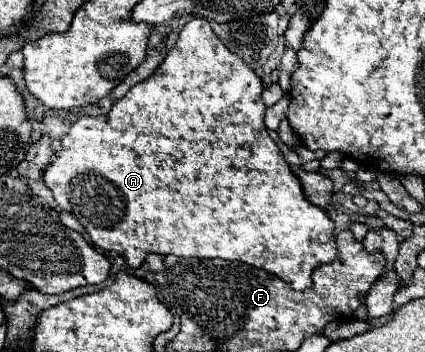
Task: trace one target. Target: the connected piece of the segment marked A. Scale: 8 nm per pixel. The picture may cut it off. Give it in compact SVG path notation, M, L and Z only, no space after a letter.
M191 19L179 33L179 39L175 47L167 53L163 63L155 69L151 77L145 81L133 85L125 97L113 103L111 111L107 115L95 115L95 117L79 117L69 133L61 139L61 151L59 157L45 169L45 183L53 191L55 201L63 211L69 211L79 219L79 223L89 233L95 247L103 251L117 251L125 257L127 265L137 269L147 253L159 253L159 255L177 255L177 257L201 257L201 259L227 259L227 261L241 261L265 271L273 271L283 281L291 283L297 291L303 291L307 287L313 287L311 271L319 265L331 263L337 255L335 247L335 235L333 235L333 221L327 217L327 213L315 205L311 205L303 193L303 185L299 177L289 169L289 163L285 161L281 149L277 143L269 137L267 127L263 123L265 105L261 101L263 83L261 79L237 57L233 55L213 33L209 21L205 19Z

